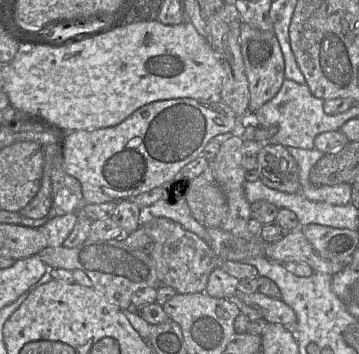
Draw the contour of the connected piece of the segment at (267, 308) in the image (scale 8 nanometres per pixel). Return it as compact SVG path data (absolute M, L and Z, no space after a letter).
M238 289L233 298L257 309L268 323L281 324L287 328L294 328L297 324L294 310L281 299L271 298L258 291L250 294L240 293Z

